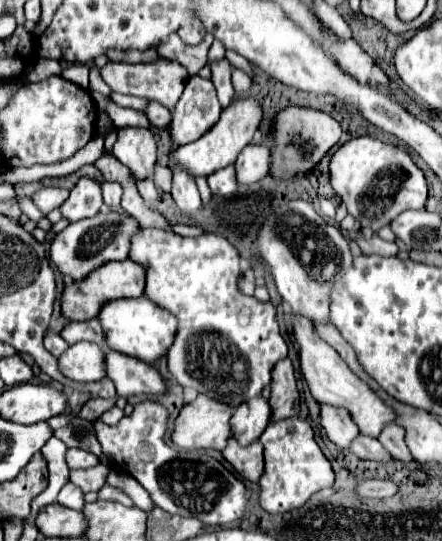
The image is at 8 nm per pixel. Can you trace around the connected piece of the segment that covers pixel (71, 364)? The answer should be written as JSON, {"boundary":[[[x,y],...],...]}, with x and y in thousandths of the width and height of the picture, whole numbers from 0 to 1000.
{"boundary":[[[170,634],[133,664],[133,686],[174,708],[224,704],[238,697],[238,649],[215,634]]]}

